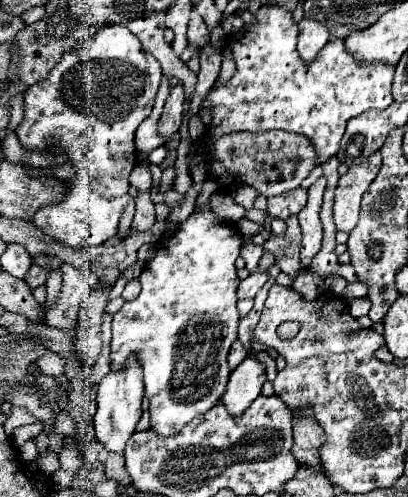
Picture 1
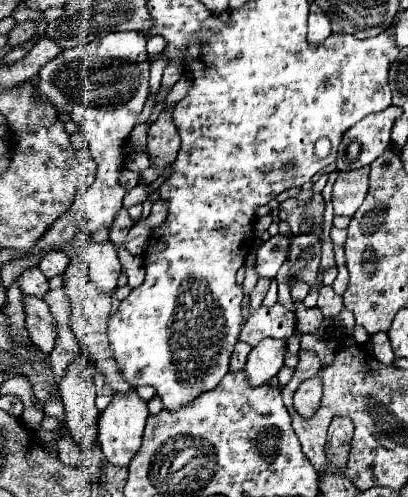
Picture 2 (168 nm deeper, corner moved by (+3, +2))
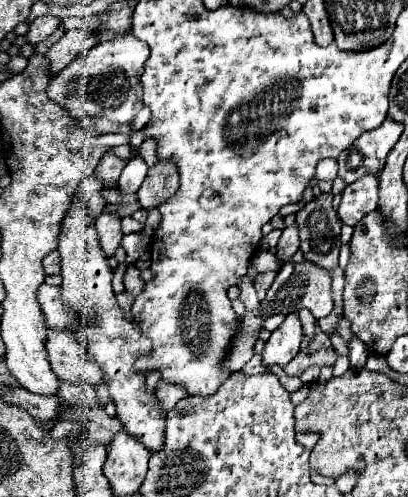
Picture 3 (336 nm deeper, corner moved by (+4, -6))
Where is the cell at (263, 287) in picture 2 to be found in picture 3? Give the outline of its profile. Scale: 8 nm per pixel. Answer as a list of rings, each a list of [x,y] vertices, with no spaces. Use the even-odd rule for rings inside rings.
[[[265,272],[265,274],[259,274],[259,276],[255,278],[255,288],[257,288],[259,300],[263,300],[263,296],[267,294],[267,290],[271,288],[275,276],[277,276],[277,272]]]

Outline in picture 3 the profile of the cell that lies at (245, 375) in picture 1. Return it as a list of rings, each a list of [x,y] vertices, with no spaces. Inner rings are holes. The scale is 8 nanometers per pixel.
[[[291,312],[285,316],[283,324],[271,332],[271,338],[263,350],[263,362],[267,368],[273,364],[287,366],[295,354],[299,354],[299,344],[303,340],[303,326],[299,320],[299,312]]]

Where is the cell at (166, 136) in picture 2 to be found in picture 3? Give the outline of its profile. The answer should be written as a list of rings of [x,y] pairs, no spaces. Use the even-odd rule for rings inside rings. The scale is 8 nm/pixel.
[[[159,160],[155,166],[149,168],[149,174],[143,182],[143,186],[137,192],[137,200],[141,208],[153,210],[159,208],[159,204],[167,202],[179,188],[179,172],[175,164],[169,160]]]

